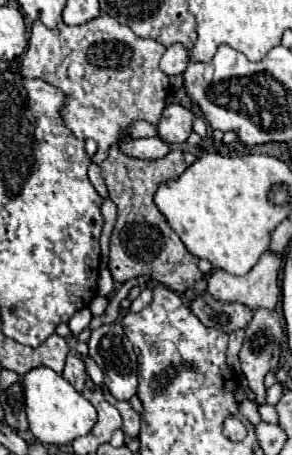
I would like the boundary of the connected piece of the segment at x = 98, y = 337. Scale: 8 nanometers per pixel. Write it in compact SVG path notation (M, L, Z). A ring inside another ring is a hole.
M103 324L91 332L89 356L105 374L105 384L115 400L129 400L137 390L137 358L123 326Z

